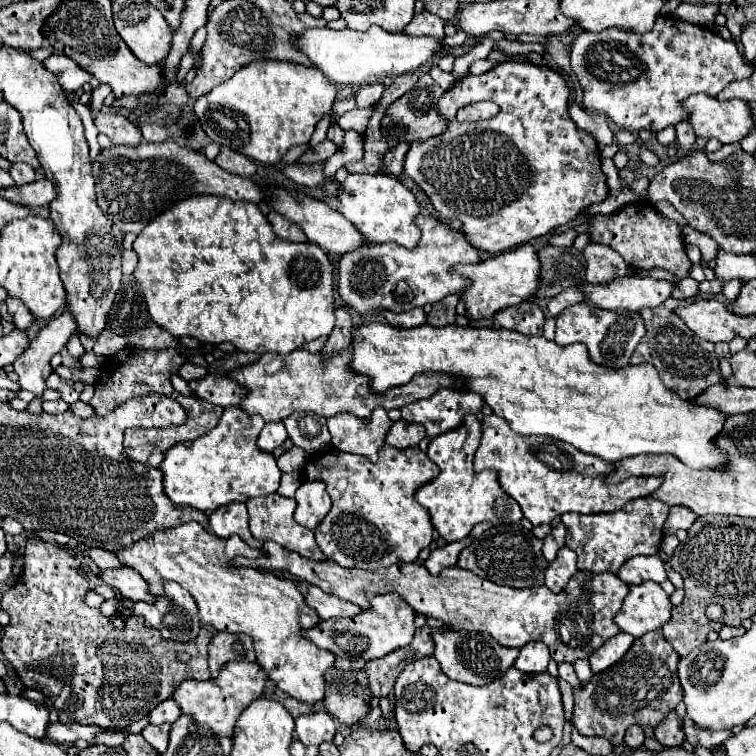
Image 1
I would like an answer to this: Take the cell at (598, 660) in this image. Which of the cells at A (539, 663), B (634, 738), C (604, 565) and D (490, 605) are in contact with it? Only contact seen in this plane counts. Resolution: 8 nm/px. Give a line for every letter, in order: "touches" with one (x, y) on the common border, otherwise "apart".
A: apart
B: apart
C: apart
D: touches (603, 644)

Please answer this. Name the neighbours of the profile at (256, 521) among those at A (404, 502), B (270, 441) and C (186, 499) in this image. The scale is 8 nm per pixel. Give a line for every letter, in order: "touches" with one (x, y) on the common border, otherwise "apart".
A: touches (318, 545)
B: apart
C: touches (261, 495)

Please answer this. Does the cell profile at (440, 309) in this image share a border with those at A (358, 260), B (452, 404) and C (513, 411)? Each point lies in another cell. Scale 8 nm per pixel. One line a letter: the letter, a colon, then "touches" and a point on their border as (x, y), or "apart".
A: touches (446, 297)
B: apart
C: touches (439, 326)

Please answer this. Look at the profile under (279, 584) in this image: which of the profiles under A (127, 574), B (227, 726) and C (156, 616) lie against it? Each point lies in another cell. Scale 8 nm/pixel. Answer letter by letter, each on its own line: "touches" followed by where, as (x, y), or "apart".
A: touches (141, 577)
B: touches (263, 669)
C: touches (188, 592)

